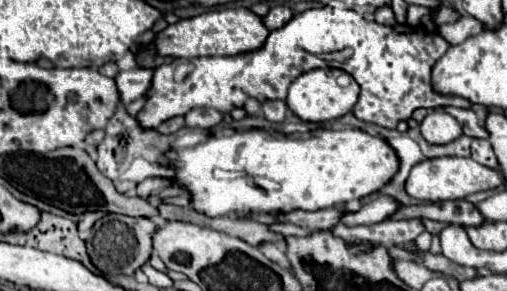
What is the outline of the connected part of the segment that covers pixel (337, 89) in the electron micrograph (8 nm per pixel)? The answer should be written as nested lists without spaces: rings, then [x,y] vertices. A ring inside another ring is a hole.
[[[318,68],[318,70],[312,70],[312,72],[300,74],[290,84],[288,98],[286,98],[288,108],[304,122],[326,122],[326,120],[342,118],[358,102],[360,86],[356,84],[354,78],[350,78],[350,82],[346,86],[340,86],[340,82],[338,82],[340,76],[346,76],[346,74],[342,70],[332,70],[332,68]]]

